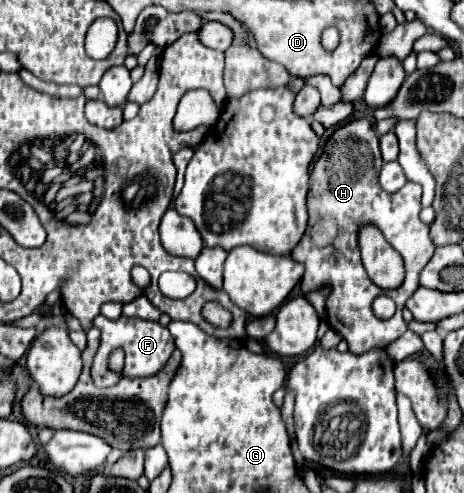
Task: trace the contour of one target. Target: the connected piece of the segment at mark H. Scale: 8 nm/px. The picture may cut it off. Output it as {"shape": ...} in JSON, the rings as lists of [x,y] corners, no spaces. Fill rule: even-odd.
{"shape":[[[352,119],[346,125],[338,127],[332,133],[332,143],[328,141],[324,145],[322,155],[312,163],[310,169],[310,189],[308,189],[308,229],[314,225],[314,221],[322,215],[334,215],[338,221],[338,237],[330,247],[314,247],[310,243],[310,237],[304,235],[300,239],[300,245],[292,249],[292,257],[300,261],[306,267],[306,273],[302,277],[300,289],[302,293],[312,293],[320,287],[330,287],[330,295],[326,299],[326,313],[330,329],[340,333],[348,349],[352,353],[364,353],[368,349],[376,349],[376,345],[388,345],[390,341],[404,335],[408,329],[402,319],[402,309],[406,299],[418,289],[420,285],[420,269],[430,261],[434,253],[434,245],[428,237],[428,225],[420,221],[420,195],[422,187],[419,184],[407,182],[396,193],[386,193],[378,183],[382,157],[378,147],[378,135],[368,119]],[[362,221],[376,223],[384,235],[386,241],[402,255],[406,265],[406,279],[400,289],[384,291],[372,281],[368,281],[368,275],[364,273],[364,265],[360,261],[360,249],[358,249],[358,227]],[[378,295],[388,295],[396,303],[396,313],[390,319],[378,319],[372,311],[372,301]]]}

